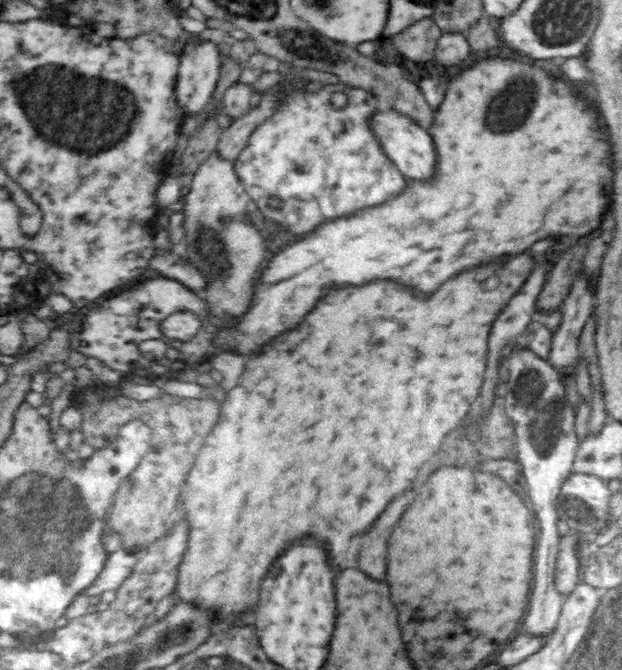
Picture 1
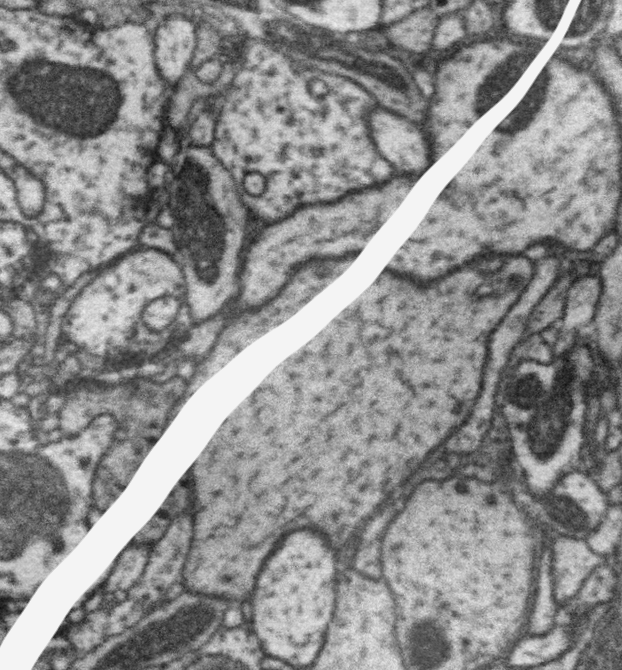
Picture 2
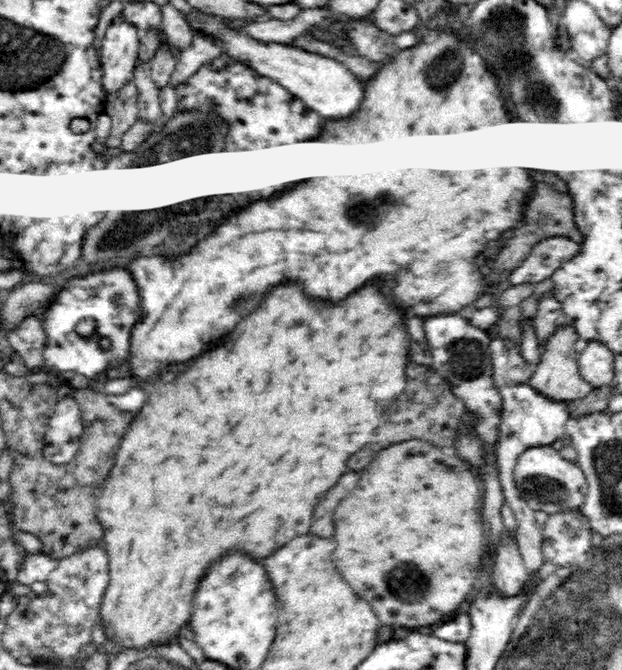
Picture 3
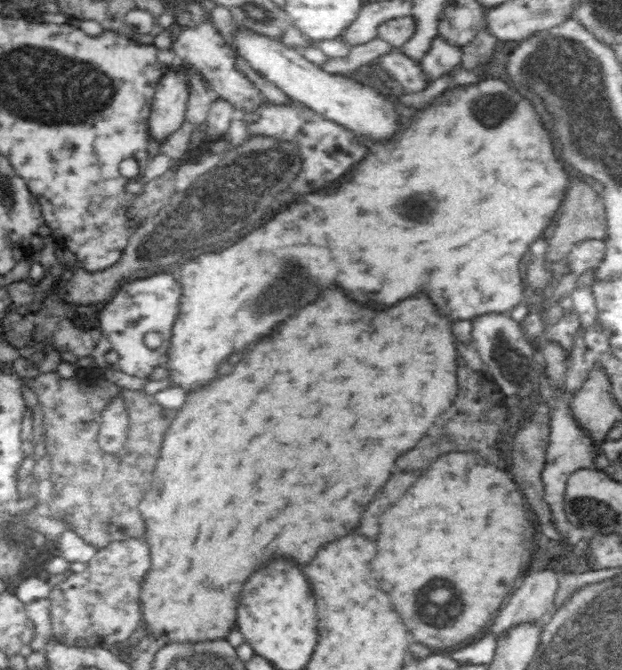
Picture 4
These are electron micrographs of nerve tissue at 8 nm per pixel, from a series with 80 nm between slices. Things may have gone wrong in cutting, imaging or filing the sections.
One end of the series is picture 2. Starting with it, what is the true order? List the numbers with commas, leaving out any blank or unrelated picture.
2, 1, 3, 4

